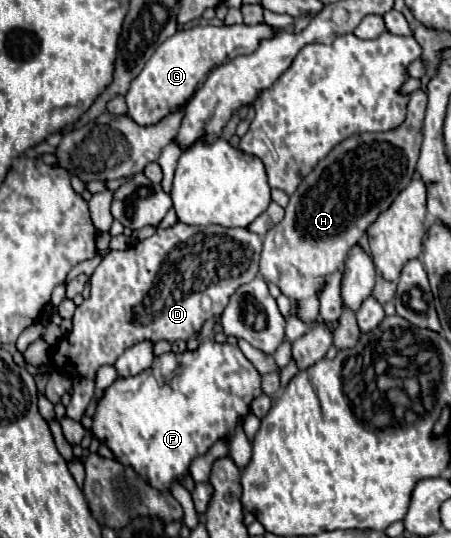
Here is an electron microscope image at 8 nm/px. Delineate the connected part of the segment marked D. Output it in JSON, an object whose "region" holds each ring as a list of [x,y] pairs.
{"region":[[[177,222],[173,228],[157,228],[157,232],[143,240],[143,242],[137,242],[133,246],[129,246],[125,252],[119,252],[119,250],[111,250],[103,260],[101,264],[95,268],[95,272],[91,274],[91,296],[89,300],[85,300],[81,306],[77,306],[75,310],[75,316],[73,316],[73,330],[71,334],[67,334],[65,338],[61,338],[61,342],[57,344],[57,348],[53,350],[53,364],[59,372],[65,372],[69,376],[85,376],[85,378],[95,378],[95,372],[99,366],[103,364],[115,364],[115,360],[123,354],[123,350],[127,350],[133,342],[141,342],[141,340],[151,340],[151,342],[157,342],[157,340],[169,340],[169,342],[175,342],[175,340],[187,340],[191,336],[191,332],[195,330],[201,330],[201,326],[211,319],[211,316],[215,314],[221,314],[225,310],[225,306],[229,304],[229,298],[231,294],[243,286],[243,284],[249,284],[257,274],[259,274],[259,254],[261,254],[261,238],[247,230],[247,228],[223,228],[223,226],[189,226],[189,224],[183,224],[183,222]]]}

